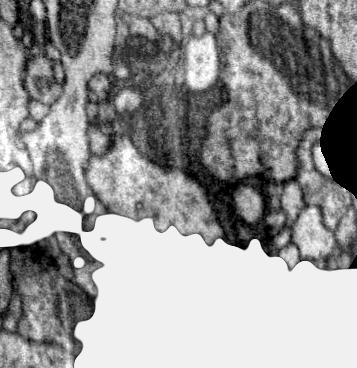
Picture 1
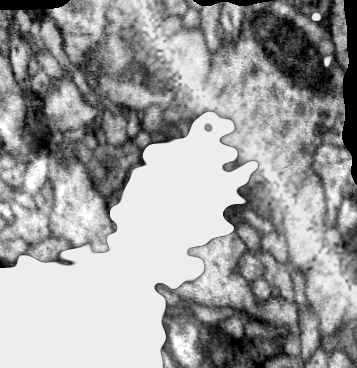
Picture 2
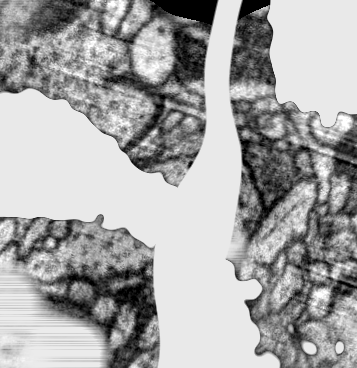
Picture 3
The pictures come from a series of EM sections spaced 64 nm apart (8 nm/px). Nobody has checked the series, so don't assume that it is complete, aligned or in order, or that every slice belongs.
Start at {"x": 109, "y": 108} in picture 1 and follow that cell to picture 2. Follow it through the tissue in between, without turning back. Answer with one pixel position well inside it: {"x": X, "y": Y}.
{"x": 84, "y": 149}

